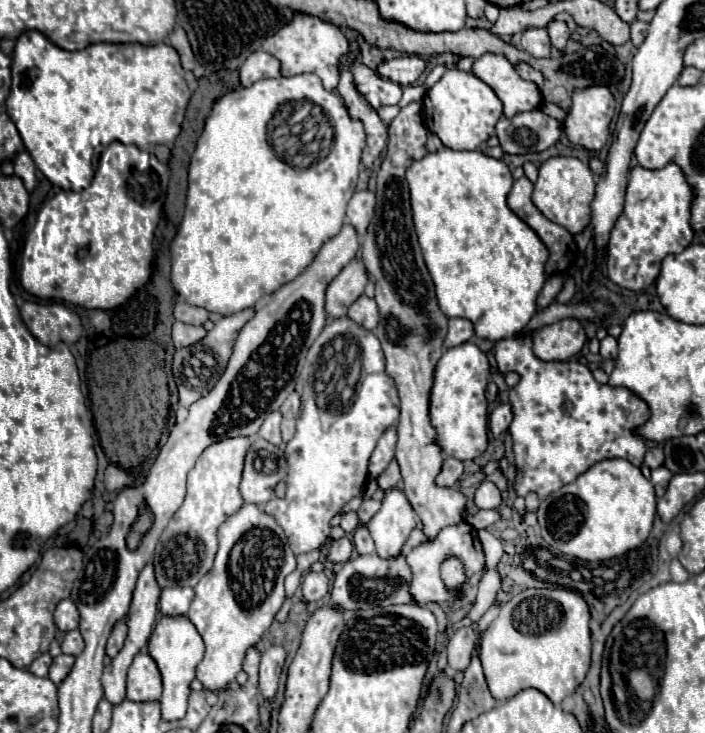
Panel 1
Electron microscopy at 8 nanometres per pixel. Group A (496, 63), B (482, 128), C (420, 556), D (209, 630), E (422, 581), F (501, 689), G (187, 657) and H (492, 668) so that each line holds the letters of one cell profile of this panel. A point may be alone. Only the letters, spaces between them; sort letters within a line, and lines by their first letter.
A
B
C E
D
F H
G

